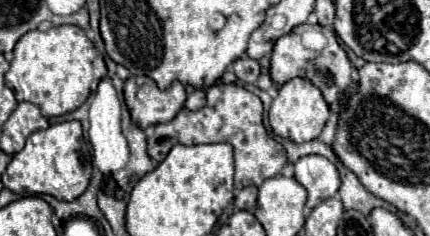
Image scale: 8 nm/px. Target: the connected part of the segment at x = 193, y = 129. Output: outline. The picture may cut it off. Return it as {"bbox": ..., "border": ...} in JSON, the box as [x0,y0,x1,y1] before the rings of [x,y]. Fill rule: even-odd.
{"bbox":[148,84,286,186],"border":[[[214,84],[208,88],[208,102],[202,110],[190,112],[182,108],[172,122],[158,124],[148,138],[148,154],[154,162],[162,162],[174,144],[206,144],[230,142],[234,146],[234,186],[260,186],[264,180],[276,176],[286,164],[284,148],[266,134],[262,124],[262,102],[256,94],[240,84]]]}

